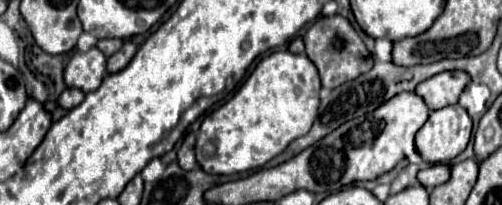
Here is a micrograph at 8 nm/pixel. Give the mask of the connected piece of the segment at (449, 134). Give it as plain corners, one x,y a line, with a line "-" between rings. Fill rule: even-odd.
461,105
437,109
415,135
417,151
425,163
447,163
465,151
471,127
471,117

